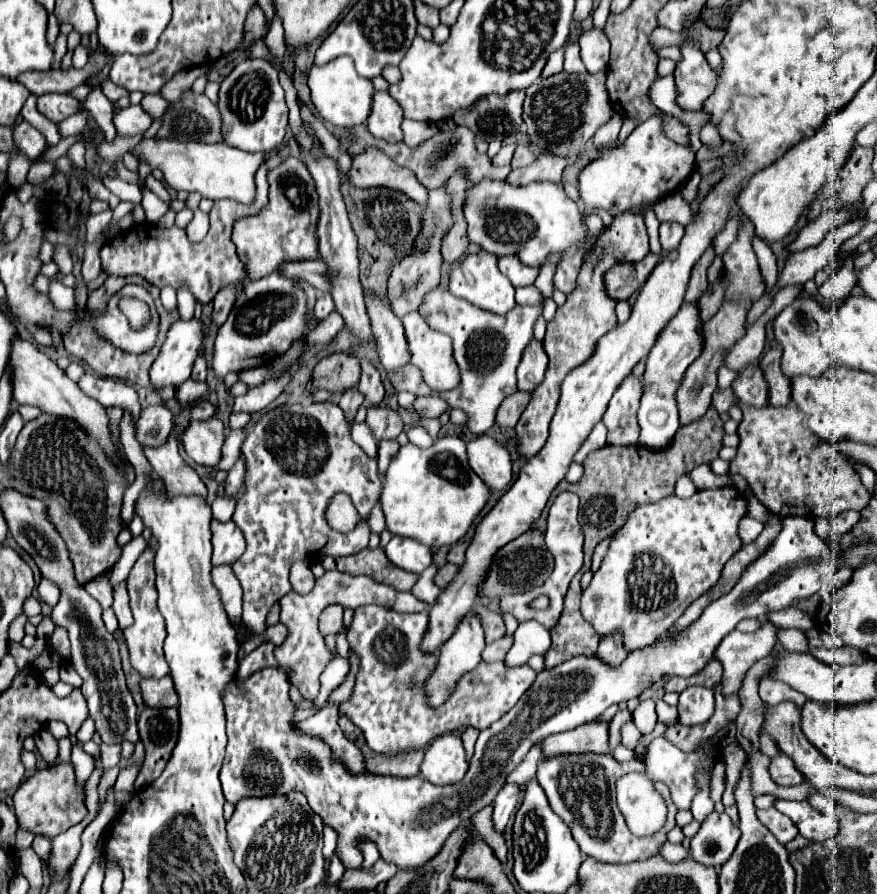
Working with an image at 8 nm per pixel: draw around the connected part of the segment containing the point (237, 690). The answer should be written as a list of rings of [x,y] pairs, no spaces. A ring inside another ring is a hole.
[[[784,517],[782,519],[782,531],[778,537],[770,543],[770,547],[756,559],[752,561],[740,581],[732,587],[730,593],[722,595],[714,603],[710,603],[704,613],[700,615],[698,621],[694,621],[688,629],[684,629],[678,637],[678,641],[666,641],[662,639],[656,645],[650,645],[646,649],[632,651],[626,661],[620,667],[608,667],[596,657],[574,657],[554,669],[546,669],[538,673],[534,685],[520,697],[520,701],[508,711],[508,715],[500,717],[496,723],[480,731],[480,737],[476,741],[476,751],[470,761],[470,769],[458,785],[430,785],[424,781],[420,775],[416,777],[386,777],[386,775],[372,775],[372,773],[350,773],[344,763],[336,761],[332,757],[332,749],[324,745],[324,741],[316,737],[308,737],[306,733],[296,733],[296,723],[294,723],[294,711],[298,709],[292,705],[288,697],[290,683],[286,675],[274,667],[260,669],[252,673],[248,679],[238,679],[234,677],[222,691],[222,703],[226,711],[226,735],[228,735],[228,745],[226,745],[226,759],[220,769],[220,781],[222,781],[222,791],[226,801],[236,805],[244,797],[270,797],[272,793],[288,795],[292,791],[302,793],[308,799],[310,809],[322,817],[322,821],[332,827],[338,833],[338,845],[336,845],[336,855],[340,857],[342,865],[346,869],[360,869],[360,849],[358,843],[360,839],[374,841],[376,847],[380,849],[380,857],[384,861],[396,863],[402,869],[416,869],[422,867],[426,861],[430,861],[448,835],[464,821],[468,821],[476,811],[486,807],[490,801],[494,801],[498,789],[504,785],[506,775],[522,761],[522,757],[530,751],[536,739],[544,739],[552,733],[560,733],[566,729],[574,729],[578,725],[594,721],[598,715],[602,715],[610,705],[628,701],[638,697],[646,687],[652,683],[660,681],[664,675],[680,675],[680,677],[692,677],[700,673],[710,661],[712,653],[716,653],[716,645],[736,627],[738,621],[752,617],[752,619],[762,619],[772,611],[782,611],[796,607],[800,601],[810,599],[814,593],[818,593],[824,585],[830,583],[834,575],[832,567],[832,557],[834,549],[828,541],[820,539],[814,533],[814,521],[806,517]]]

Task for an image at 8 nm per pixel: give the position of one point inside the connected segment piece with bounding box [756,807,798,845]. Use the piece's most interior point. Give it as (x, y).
(784, 830)

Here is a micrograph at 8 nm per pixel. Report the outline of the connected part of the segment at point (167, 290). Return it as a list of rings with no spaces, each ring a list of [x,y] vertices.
[[[170,285],[162,287],[162,289],[160,289],[160,299],[162,299],[162,305],[172,311],[172,309],[176,307],[176,289],[170,287]]]

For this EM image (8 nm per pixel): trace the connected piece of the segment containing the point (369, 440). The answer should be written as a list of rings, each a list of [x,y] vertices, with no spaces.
[[[354,423],[352,425],[352,439],[364,449],[364,453],[368,457],[376,457],[378,451],[378,443],[372,437],[372,433],[368,433],[368,425],[366,423]]]

